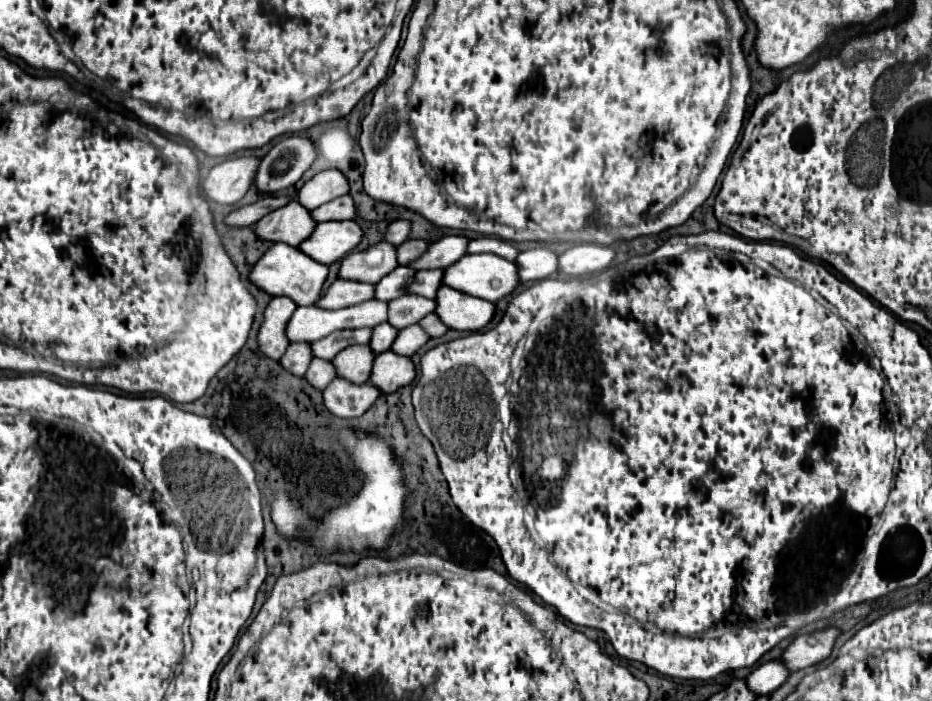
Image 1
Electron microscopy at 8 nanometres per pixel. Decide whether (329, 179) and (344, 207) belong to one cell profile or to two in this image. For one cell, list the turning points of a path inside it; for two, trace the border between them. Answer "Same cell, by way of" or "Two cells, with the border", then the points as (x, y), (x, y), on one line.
Two cells, with the border (311, 211), (316, 210), (322, 204), (326, 204), (326, 202), (330, 202), (330, 200), (335, 200), (340, 196), (349, 194)

